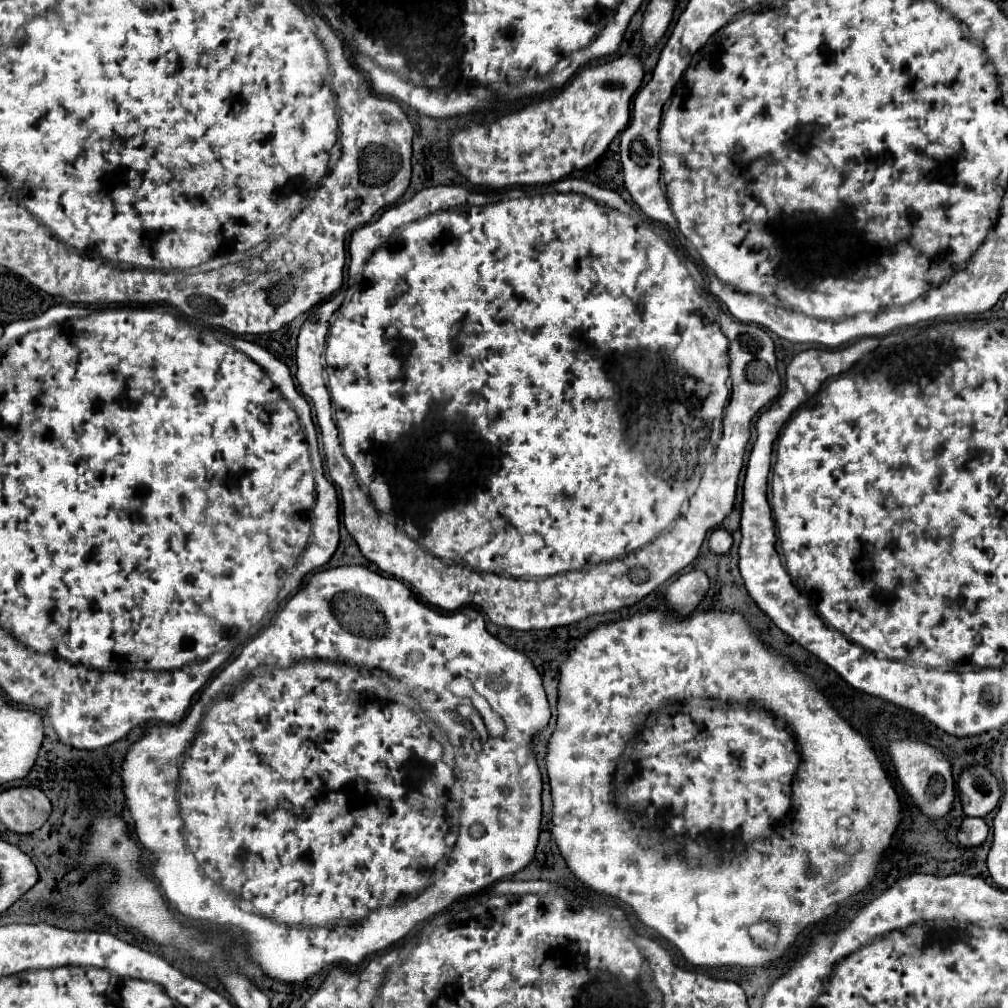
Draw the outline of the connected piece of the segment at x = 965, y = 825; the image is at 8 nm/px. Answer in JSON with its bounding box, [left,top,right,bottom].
[958,817,988,847]

